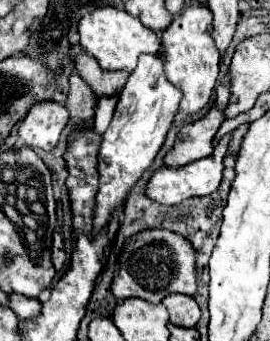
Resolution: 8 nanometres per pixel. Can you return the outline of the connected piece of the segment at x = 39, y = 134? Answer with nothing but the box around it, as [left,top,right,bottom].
[18,101,68,151]

